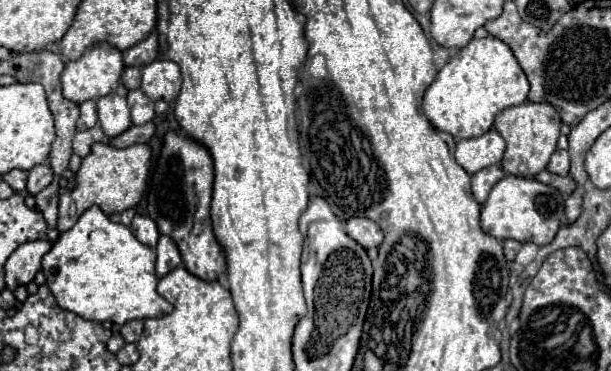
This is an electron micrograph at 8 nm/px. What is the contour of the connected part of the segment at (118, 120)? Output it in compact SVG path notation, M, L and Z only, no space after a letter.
M109 93L97 99L99 125L107 137L117 137L131 127L131 115L127 101L117 93Z

